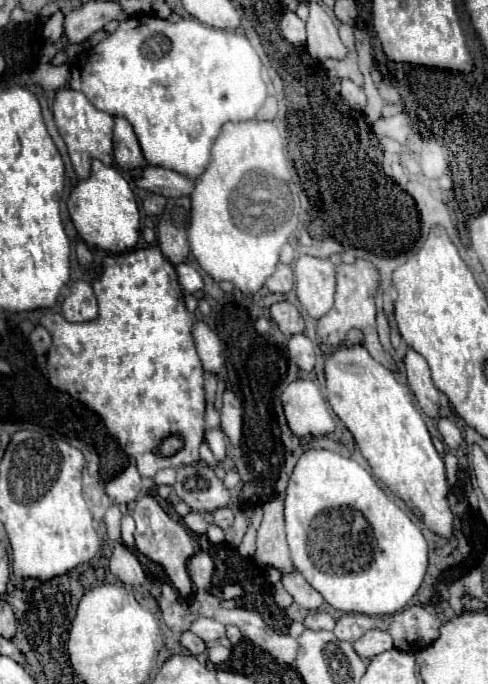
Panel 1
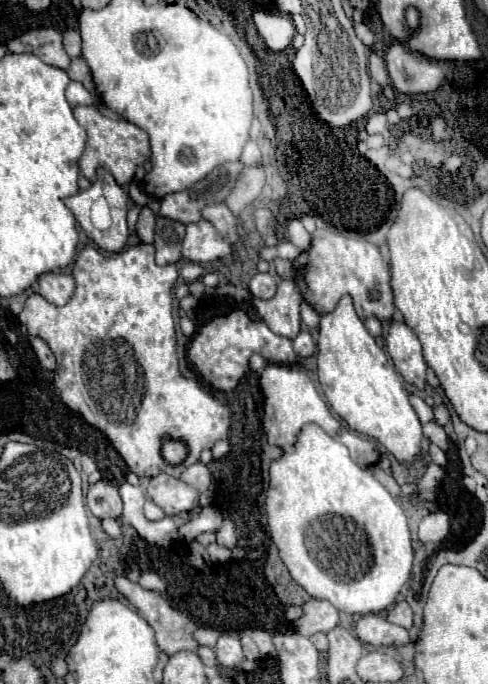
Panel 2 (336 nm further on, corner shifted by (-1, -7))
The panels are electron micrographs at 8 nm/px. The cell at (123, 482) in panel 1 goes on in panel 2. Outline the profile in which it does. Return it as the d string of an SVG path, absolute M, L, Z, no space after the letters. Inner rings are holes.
M99 480L97 484L89 486L87 506L93 512L93 516L103 520L103 518L119 518L123 502L119 498L117 488L111 482Z

